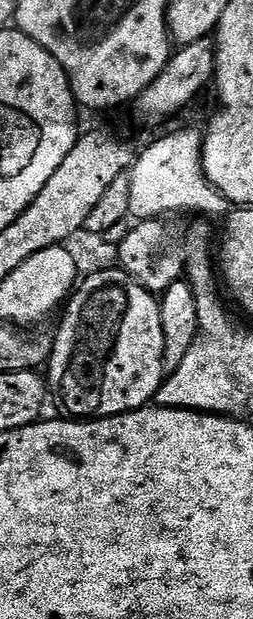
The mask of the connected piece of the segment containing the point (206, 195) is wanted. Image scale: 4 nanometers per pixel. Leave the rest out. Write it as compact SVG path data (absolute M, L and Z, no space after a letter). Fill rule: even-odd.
M180 129L152 142L137 154L130 169L130 217L136 221L157 220L174 211L198 211L227 216L231 203L207 179L201 167L201 132Z

